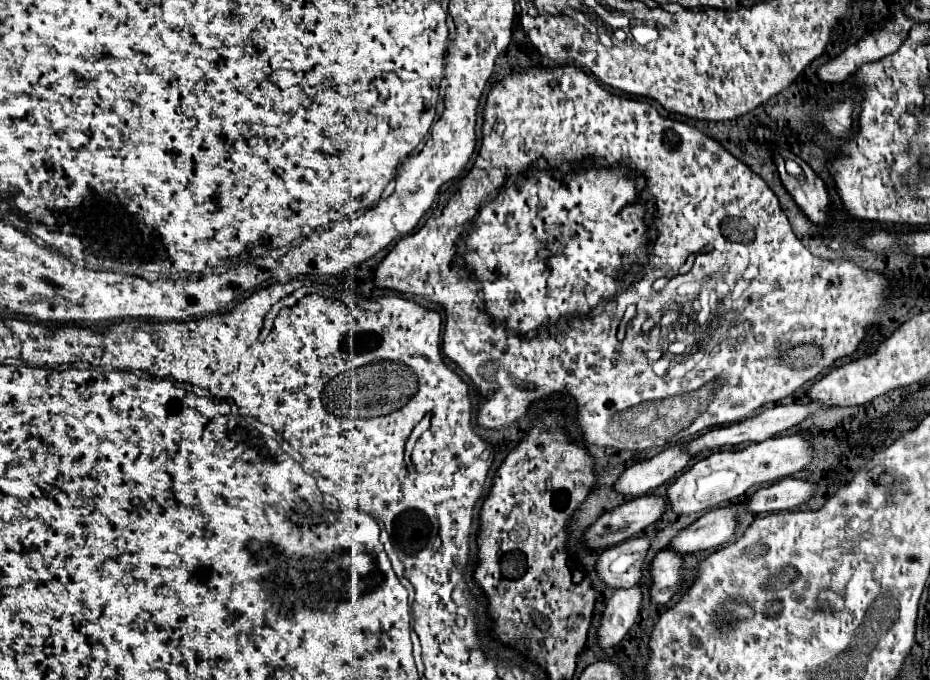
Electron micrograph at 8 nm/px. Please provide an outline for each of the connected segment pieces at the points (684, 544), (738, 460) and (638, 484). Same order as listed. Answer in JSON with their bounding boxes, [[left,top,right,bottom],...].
[[668,506,736,554],[666,436,812,514],[614,446,692,496]]

